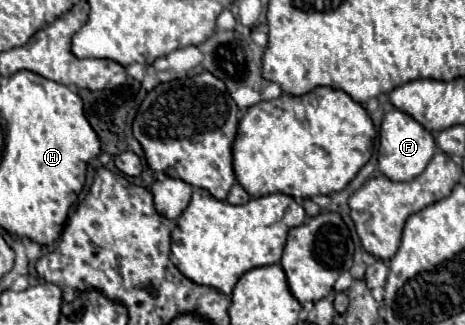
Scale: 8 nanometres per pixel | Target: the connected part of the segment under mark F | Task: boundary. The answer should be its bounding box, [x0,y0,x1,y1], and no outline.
[378,109,436,181]

